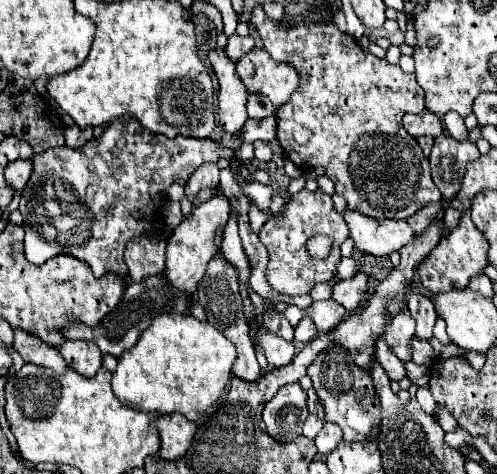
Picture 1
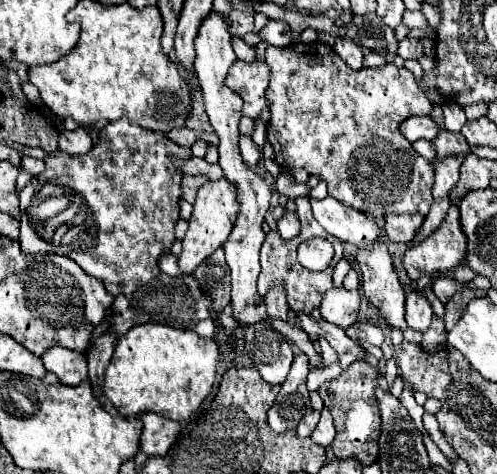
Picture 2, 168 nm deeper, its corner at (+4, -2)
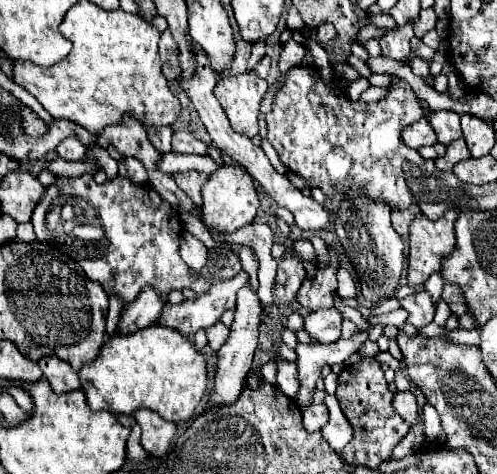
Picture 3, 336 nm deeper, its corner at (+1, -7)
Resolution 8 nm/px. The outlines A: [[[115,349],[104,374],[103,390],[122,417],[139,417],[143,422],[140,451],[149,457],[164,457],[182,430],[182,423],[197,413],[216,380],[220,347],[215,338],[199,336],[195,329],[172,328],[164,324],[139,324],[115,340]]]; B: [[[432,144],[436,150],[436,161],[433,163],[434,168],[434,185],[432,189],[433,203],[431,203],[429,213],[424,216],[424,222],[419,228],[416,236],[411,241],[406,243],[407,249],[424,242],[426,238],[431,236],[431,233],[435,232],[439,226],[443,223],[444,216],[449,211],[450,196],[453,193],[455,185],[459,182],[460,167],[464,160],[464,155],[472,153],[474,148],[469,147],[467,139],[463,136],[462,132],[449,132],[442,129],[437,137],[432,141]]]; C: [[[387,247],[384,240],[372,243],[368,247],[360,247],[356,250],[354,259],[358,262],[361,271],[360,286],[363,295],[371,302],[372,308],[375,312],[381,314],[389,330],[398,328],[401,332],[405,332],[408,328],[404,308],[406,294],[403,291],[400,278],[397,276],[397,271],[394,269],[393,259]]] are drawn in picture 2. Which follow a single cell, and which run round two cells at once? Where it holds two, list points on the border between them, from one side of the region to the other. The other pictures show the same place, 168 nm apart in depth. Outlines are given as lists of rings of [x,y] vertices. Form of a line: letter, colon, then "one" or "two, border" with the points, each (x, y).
A: two, border (138, 416), (141, 413), (150, 411), (181, 423)
B: two, border (463, 155), (456, 154), (436, 161)
C: one

